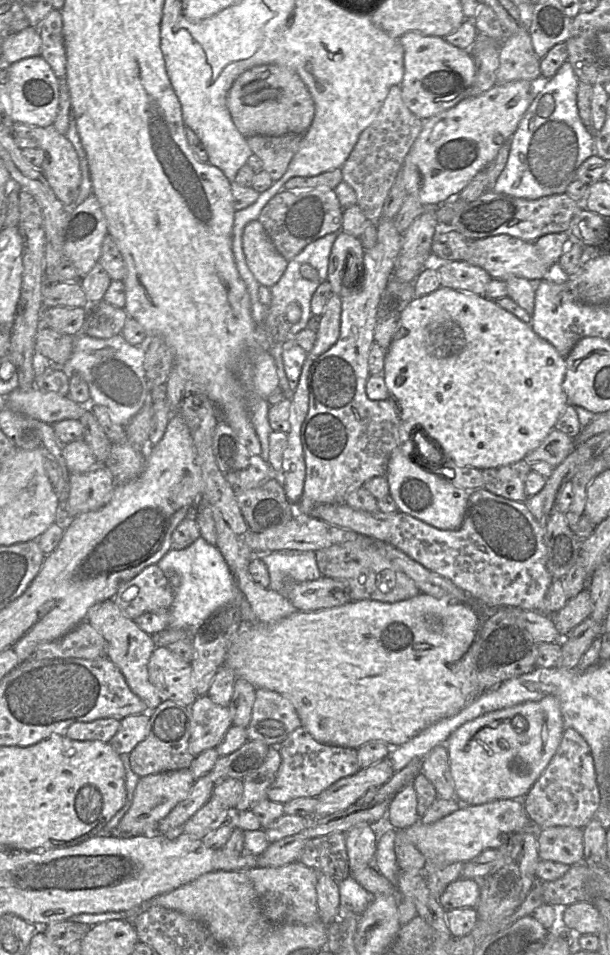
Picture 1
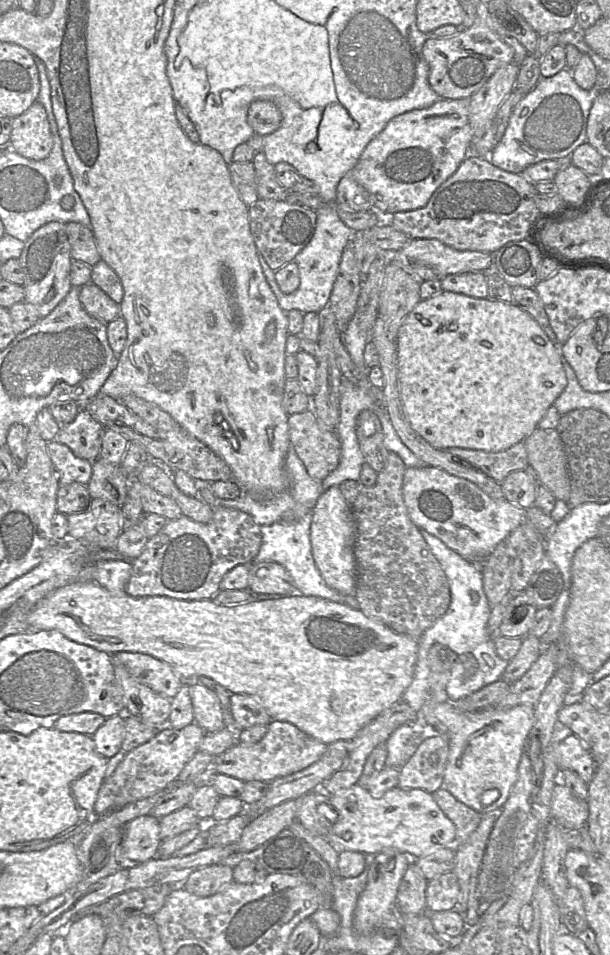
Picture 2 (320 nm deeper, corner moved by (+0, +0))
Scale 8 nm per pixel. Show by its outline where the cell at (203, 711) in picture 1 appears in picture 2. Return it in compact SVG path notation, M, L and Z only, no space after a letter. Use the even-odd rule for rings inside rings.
M195 722L180 730L164 726L151 740L126 753L113 774L103 781L94 805L94 817L104 816L149 798L175 783L185 765L199 750L206 734Z

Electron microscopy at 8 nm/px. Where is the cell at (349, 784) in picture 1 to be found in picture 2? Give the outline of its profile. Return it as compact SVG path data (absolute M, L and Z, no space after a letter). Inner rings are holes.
M298 799L286 801L253 817L235 844L236 852L249 852L287 829L297 820Z

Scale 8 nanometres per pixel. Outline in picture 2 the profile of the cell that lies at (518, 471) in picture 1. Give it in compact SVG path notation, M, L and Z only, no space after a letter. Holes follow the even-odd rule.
M523 441L500 452L486 452L457 447L444 449L444 451L450 453L462 463L484 472L497 482L502 482L513 471L529 468L528 456Z

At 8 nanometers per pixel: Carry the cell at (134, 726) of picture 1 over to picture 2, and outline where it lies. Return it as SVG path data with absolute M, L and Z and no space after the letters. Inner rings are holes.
M115 715L107 718L98 730L91 736L96 750L107 759L116 755L122 746L125 736L126 715Z

